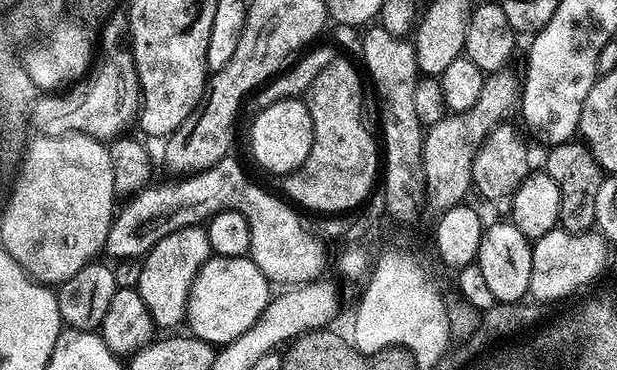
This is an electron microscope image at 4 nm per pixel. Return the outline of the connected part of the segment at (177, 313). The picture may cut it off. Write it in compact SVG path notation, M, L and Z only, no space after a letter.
M194 225L173 231L173 235L165 235L165 239L161 239L161 243L154 245L142 258L137 288L141 299L145 299L145 307L149 307L149 315L160 330L175 331L179 324L182 326L186 322L191 288L201 267L212 255L206 228Z

